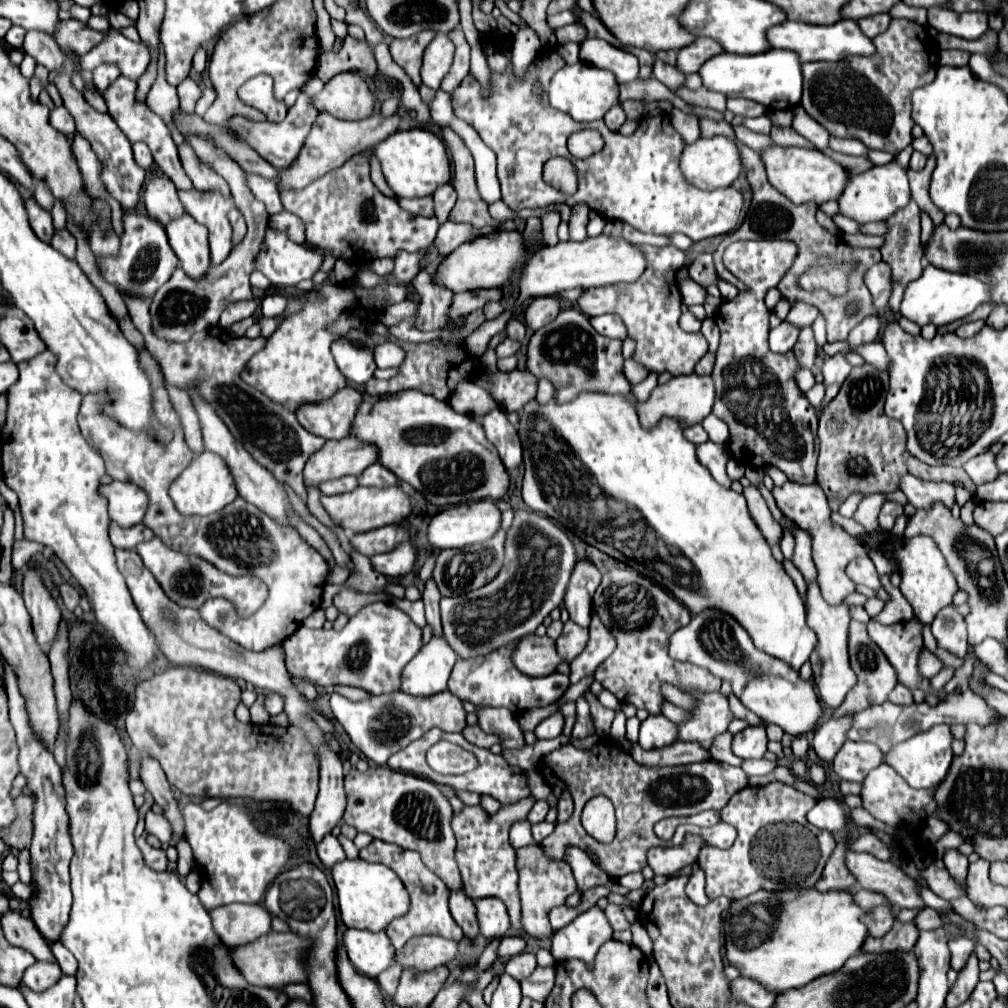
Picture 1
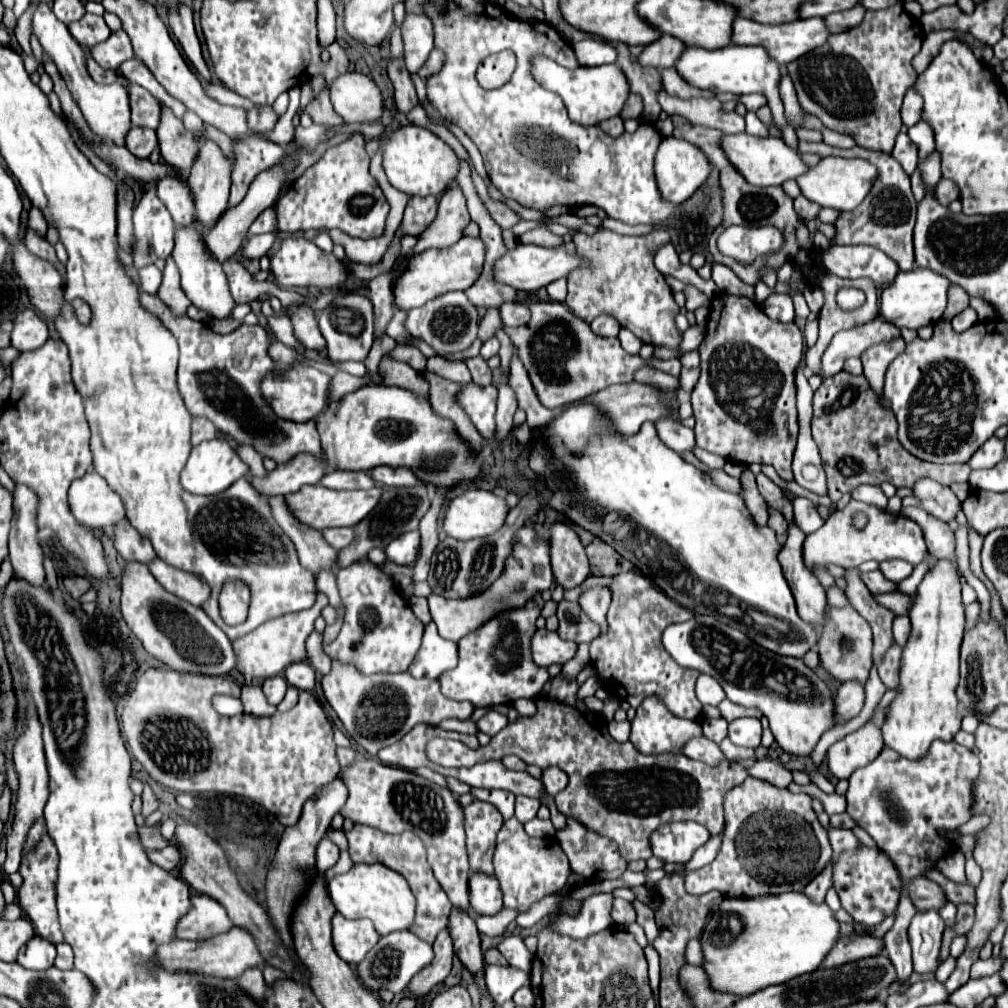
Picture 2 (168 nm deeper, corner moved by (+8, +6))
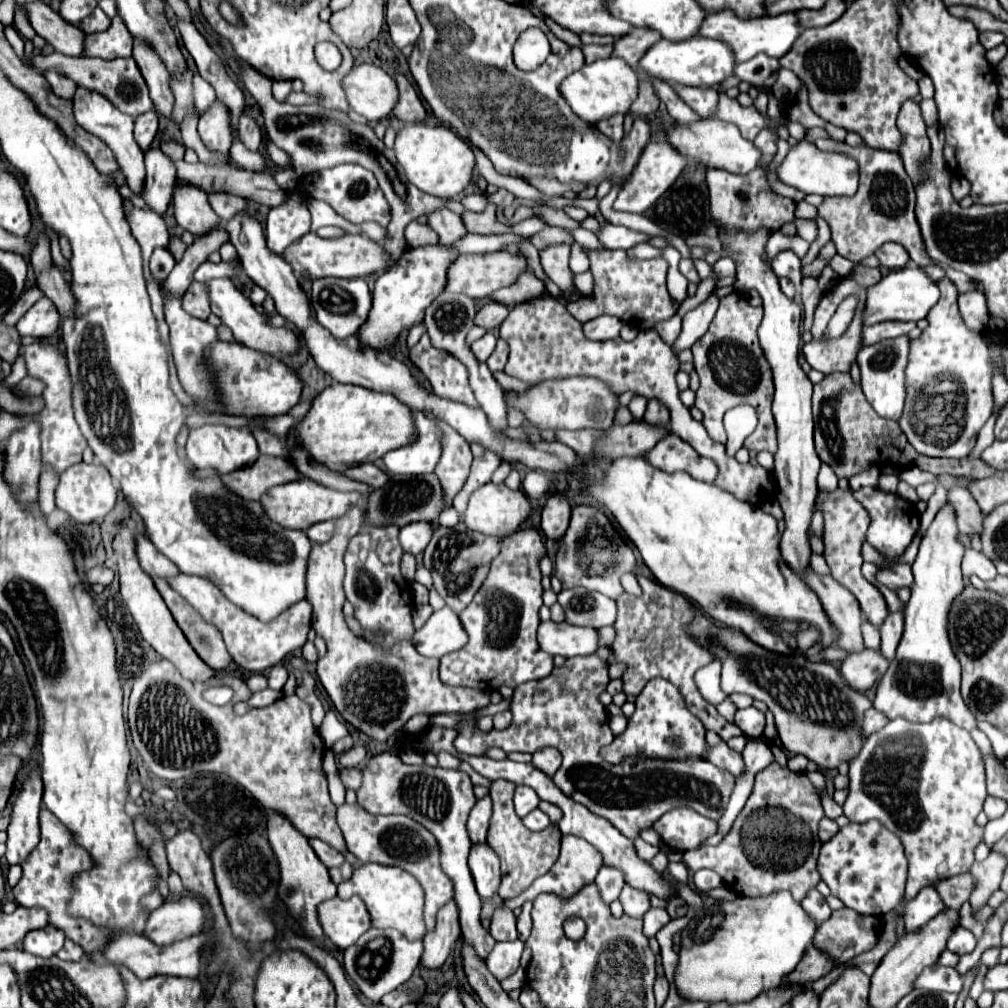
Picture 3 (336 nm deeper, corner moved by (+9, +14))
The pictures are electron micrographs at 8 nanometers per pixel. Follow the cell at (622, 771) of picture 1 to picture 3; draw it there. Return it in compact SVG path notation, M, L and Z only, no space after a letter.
M595 654L567 658L565 664L555 668L549 676L515 688L511 700L513 722L509 728L483 734L477 730L475 722L461 722L453 746L457 752L469 756L485 756L493 746L505 752L529 754L545 746L557 748L563 756L563 764L553 776L557 788L575 802L587 806L593 814L607 818L629 840L637 840L643 830L651 828L657 818L673 808L675 800L683 800L695 812L717 820L735 784L735 776L729 770L717 768L703 758L661 760L633 756L625 758L621 764L609 764L601 758L601 748L613 742L607 710L599 702L599 694L607 684L607 664Z

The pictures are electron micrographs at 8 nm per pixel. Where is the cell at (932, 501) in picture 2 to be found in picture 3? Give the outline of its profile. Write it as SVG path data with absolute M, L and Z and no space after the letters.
M955 486L947 492L947 502L953 506L955 510L955 518L957 518L957 526L963 534L971 534L971 532L979 532L981 530L981 522L983 522L983 512L979 510L975 498L971 498L967 488Z

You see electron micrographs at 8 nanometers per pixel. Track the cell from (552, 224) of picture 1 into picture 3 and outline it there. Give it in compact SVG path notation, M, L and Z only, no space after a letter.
M553 244L547 246L543 250L539 250L539 258L541 258L541 266L545 270L545 274L561 288L569 288L571 286L571 278L573 272L569 270L569 244Z

